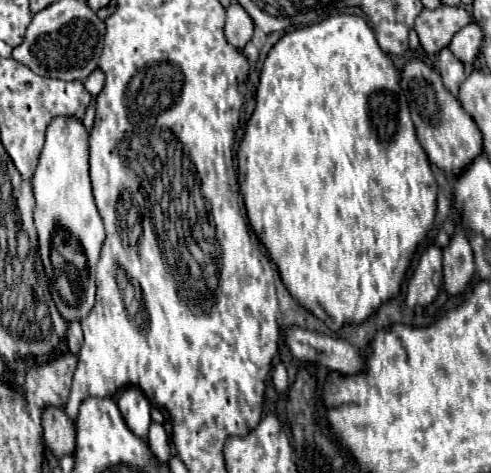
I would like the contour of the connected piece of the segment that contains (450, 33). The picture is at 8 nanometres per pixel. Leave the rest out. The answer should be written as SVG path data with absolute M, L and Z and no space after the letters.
M440 5L438 9L424 9L416 19L416 33L426 53L438 53L450 43L450 39L468 23L472 17L462 7Z

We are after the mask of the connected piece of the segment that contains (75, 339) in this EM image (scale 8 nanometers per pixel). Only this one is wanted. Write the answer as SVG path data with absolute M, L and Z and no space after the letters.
M72 321L68 325L68 347L70 347L70 352L77 355L80 351L80 345L82 345L82 329L80 329L80 323L78 321Z

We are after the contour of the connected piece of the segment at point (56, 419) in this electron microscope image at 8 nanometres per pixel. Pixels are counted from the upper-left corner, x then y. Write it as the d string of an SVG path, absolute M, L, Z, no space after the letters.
M44 407L42 411L42 429L44 429L44 443L50 451L58 457L74 451L74 421L68 419L62 407Z

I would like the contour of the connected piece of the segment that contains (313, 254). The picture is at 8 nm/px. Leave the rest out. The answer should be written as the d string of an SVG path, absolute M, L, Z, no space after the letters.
M332 15L322 23L314 23L296 31L286 33L270 49L262 71L260 85L256 89L256 109L246 123L244 139L238 149L238 183L246 205L246 215L252 231L268 249L272 261L278 267L280 279L288 293L312 315L324 321L332 331L338 331L344 323L362 323L380 305L398 295L402 279L410 267L410 255L416 251L418 243L426 237L434 213L436 213L436 181L428 163L428 157L414 135L414 125L410 119L408 103L404 91L398 83L398 71L390 57L380 49L372 27L356 15Z

